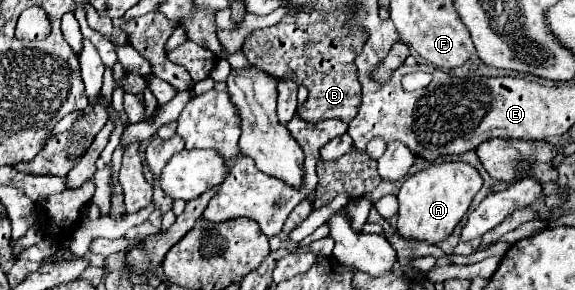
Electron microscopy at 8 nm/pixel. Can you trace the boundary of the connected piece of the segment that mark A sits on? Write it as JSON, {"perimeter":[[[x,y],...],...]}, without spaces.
{"perimeter":[[[460,161],[428,165],[426,169],[408,175],[402,181],[402,189],[398,193],[400,201],[398,233],[408,239],[426,239],[428,243],[438,243],[446,239],[468,211],[480,187],[482,187],[480,173],[470,163]]]}

